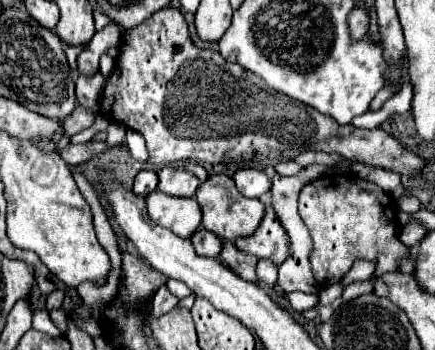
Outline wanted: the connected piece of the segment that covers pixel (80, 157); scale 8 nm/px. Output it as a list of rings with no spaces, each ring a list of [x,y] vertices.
[[[88,141],[84,145],[68,145],[64,149],[60,149],[60,157],[68,163],[68,165],[78,165],[78,163],[86,163],[92,157],[96,157],[98,153],[102,153],[106,149],[104,143],[100,141]]]

